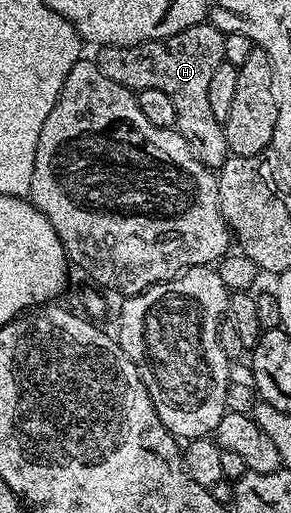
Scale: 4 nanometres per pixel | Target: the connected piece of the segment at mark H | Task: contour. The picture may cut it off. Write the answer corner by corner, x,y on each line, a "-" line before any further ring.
196,22
190,28
180,30
163,40
149,40
143,44
133,44
127,48
117,48
108,44
97,49
96,63
99,70
112,82
131,90
161,90
172,98
176,106
178,132
188,142
188,146
200,158
206,168
217,170
226,161
226,130
223,121
212,114
208,102
208,85
216,66
226,59
227,33
209,22

